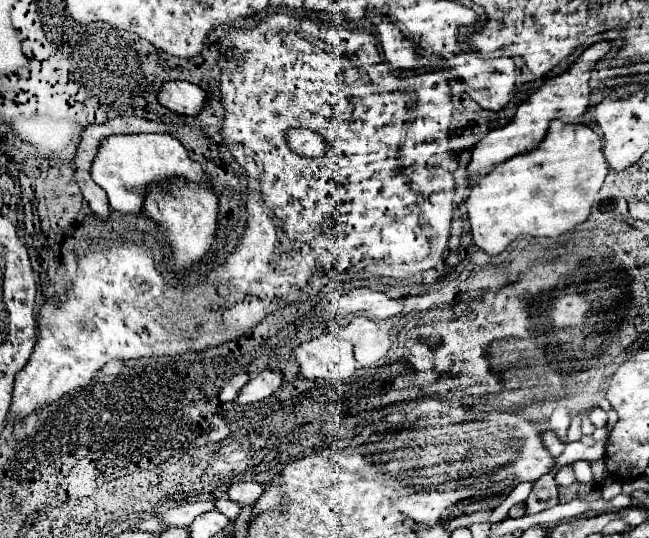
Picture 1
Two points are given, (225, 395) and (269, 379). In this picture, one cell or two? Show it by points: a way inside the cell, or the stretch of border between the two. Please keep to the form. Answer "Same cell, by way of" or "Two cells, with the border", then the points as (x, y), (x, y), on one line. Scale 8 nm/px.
Two cells, with the border (235, 401), (238, 397), (238, 394), (242, 391), (242, 388), (249, 381)

